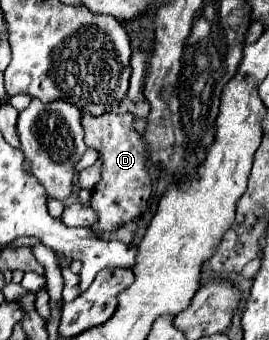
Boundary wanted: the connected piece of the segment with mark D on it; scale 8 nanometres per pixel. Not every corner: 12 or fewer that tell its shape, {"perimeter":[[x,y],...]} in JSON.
{"perimeter":[[83,114],[103,172],[97,234],[139,218],[151,196],[133,114]]}

